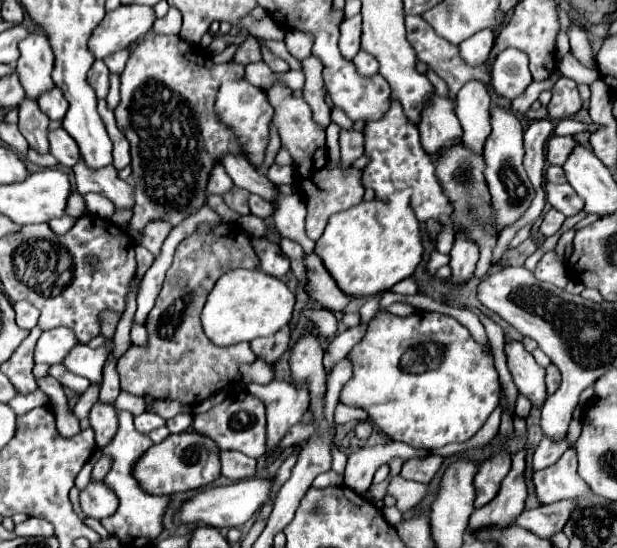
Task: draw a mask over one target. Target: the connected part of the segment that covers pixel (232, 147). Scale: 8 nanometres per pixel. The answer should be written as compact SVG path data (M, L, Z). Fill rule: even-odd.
M153 29L131 43L129 51L129 61L121 73L121 103L115 109L117 127L129 139L133 157L135 207L129 227L139 231L151 219L167 219L175 227L205 203L205 185L215 161L221 161L225 153L243 155L235 133L217 119L213 109L217 87L227 79L243 79L243 65L215 65L205 49L191 47L179 35L157 35Z

